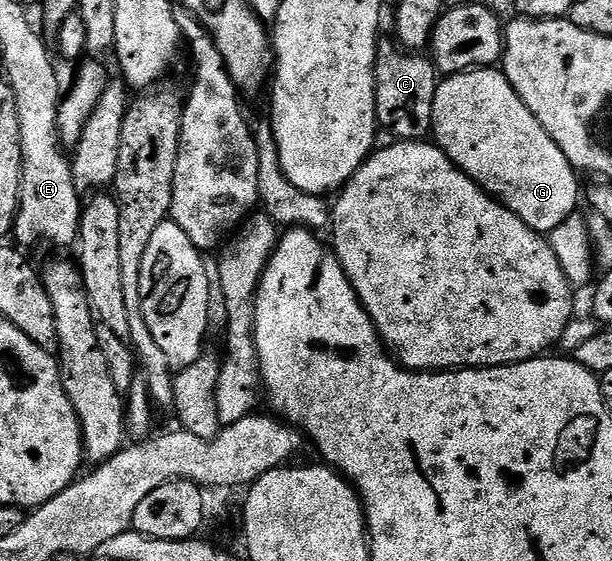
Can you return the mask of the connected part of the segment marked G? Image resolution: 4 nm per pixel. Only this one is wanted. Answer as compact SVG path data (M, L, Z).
M482 67L462 71L442 78L437 85L435 105L433 106L433 130L436 146L445 152L446 157L462 173L473 179L485 194L502 203L511 213L515 213L533 231L548 233L554 231L569 215L578 210L577 178L578 172L567 161L563 149L539 125L539 121L523 105L519 93L507 81L504 70Z

